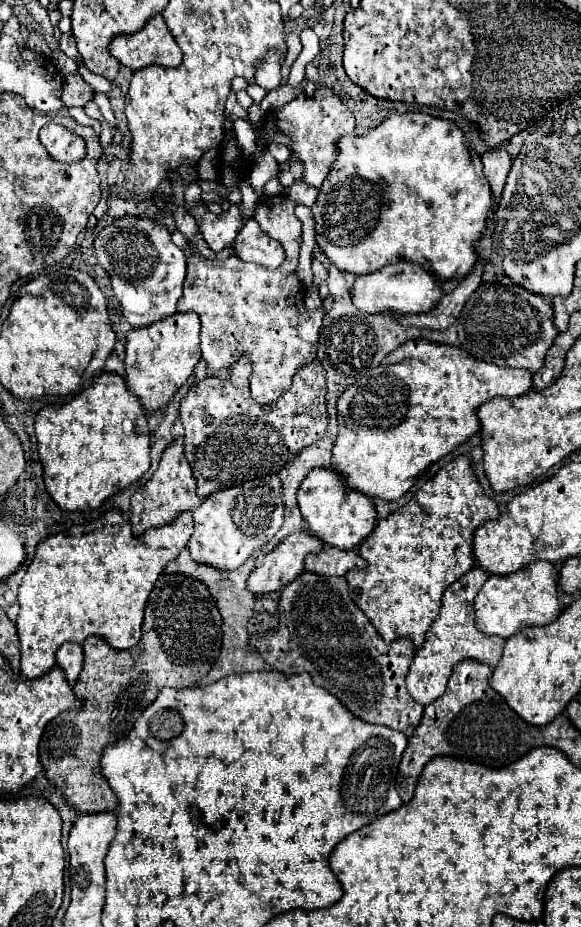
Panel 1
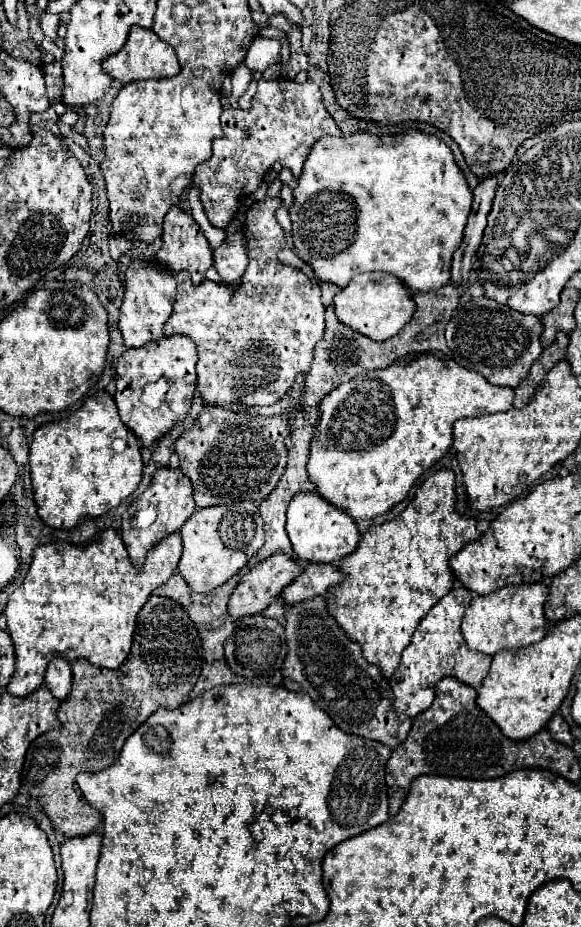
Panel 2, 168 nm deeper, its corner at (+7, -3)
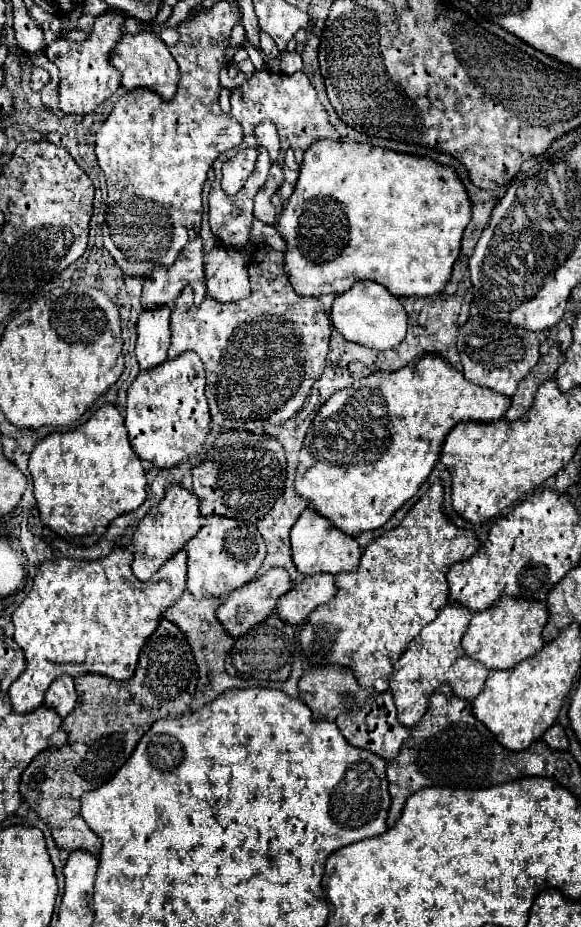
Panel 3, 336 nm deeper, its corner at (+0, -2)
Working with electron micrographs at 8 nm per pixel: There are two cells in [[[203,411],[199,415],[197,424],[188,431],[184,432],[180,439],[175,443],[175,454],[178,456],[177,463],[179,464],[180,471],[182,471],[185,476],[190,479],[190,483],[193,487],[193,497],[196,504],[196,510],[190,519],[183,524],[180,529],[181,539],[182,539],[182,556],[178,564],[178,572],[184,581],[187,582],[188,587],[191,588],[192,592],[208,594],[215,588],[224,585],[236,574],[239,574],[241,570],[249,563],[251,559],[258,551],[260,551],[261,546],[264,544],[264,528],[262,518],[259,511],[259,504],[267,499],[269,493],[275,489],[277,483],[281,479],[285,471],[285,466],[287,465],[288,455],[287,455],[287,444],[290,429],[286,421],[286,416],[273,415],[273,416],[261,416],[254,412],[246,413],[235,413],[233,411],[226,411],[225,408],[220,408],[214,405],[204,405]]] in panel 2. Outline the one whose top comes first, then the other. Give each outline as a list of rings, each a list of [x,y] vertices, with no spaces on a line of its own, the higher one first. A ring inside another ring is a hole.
[[[204,405],[202,409],[203,411],[199,415],[197,424],[184,432],[181,438],[175,443],[175,454],[178,456],[177,463],[179,464],[180,471],[190,479],[190,483],[193,487],[193,497],[196,508],[204,509],[205,507],[211,506],[231,505],[234,503],[240,503],[241,501],[251,501],[257,503],[257,506],[259,506],[264,499],[267,499],[269,493],[275,489],[275,486],[279,483],[281,475],[283,475],[285,466],[287,465],[288,455],[286,446],[288,444],[290,433],[290,429],[286,421],[287,417],[282,415],[261,416],[254,412],[235,413],[233,411],[226,411],[225,408],[220,408],[214,405]]]
[[[251,501],[196,508],[180,529],[182,556],[178,564],[178,572],[192,592],[208,594],[239,574],[264,544],[263,524],[257,503]]]

